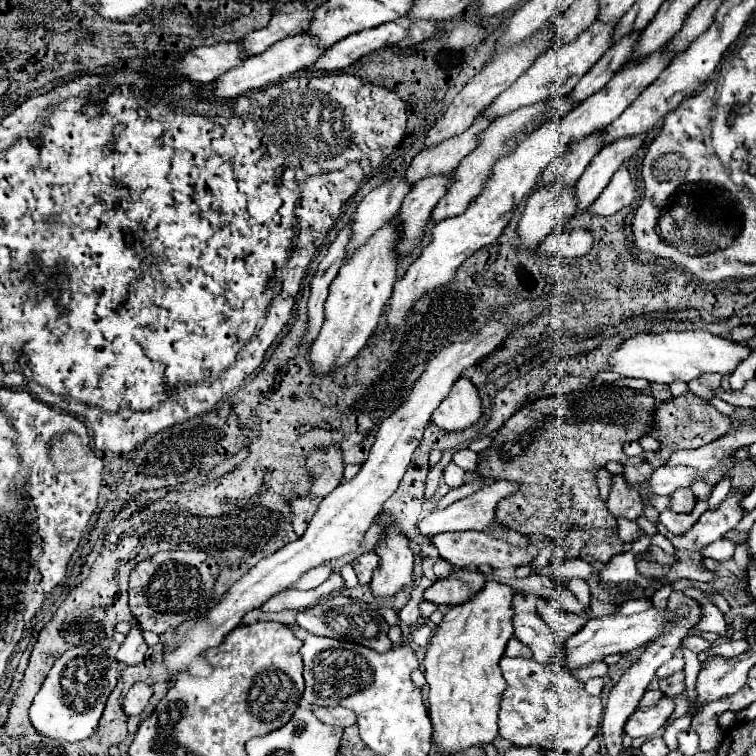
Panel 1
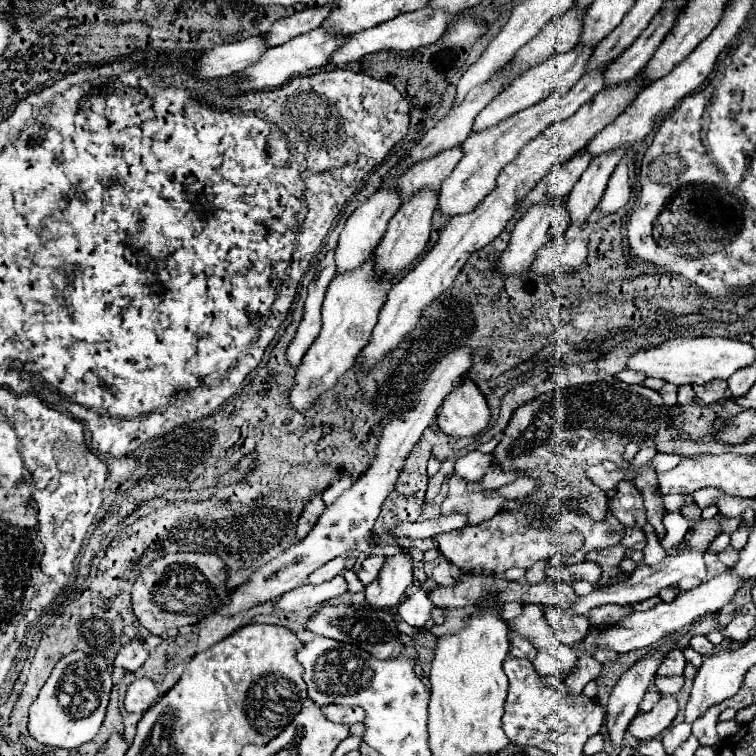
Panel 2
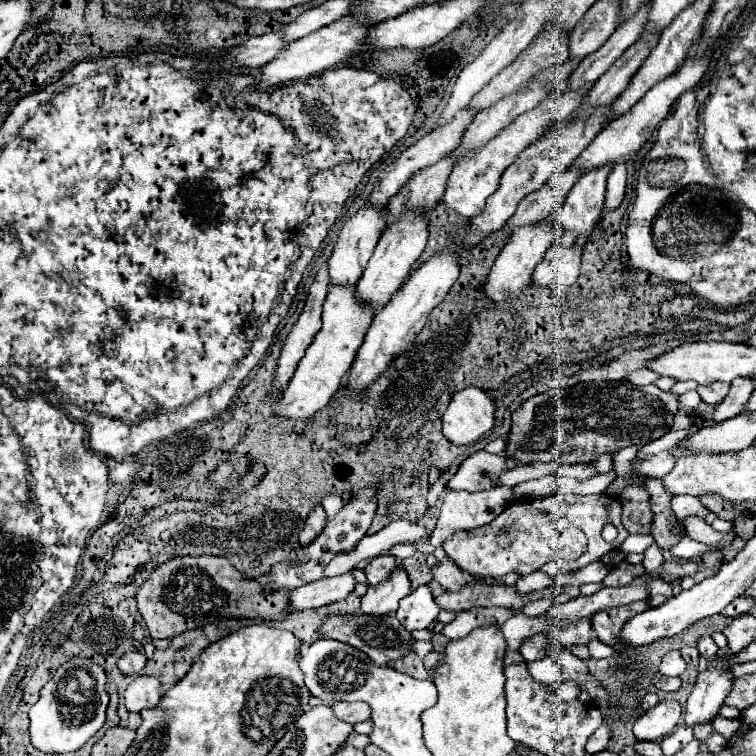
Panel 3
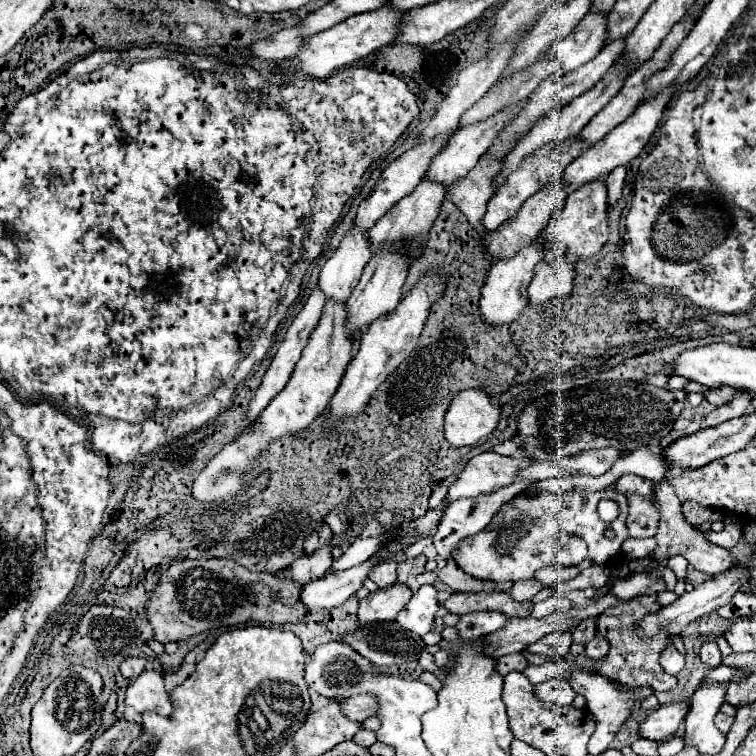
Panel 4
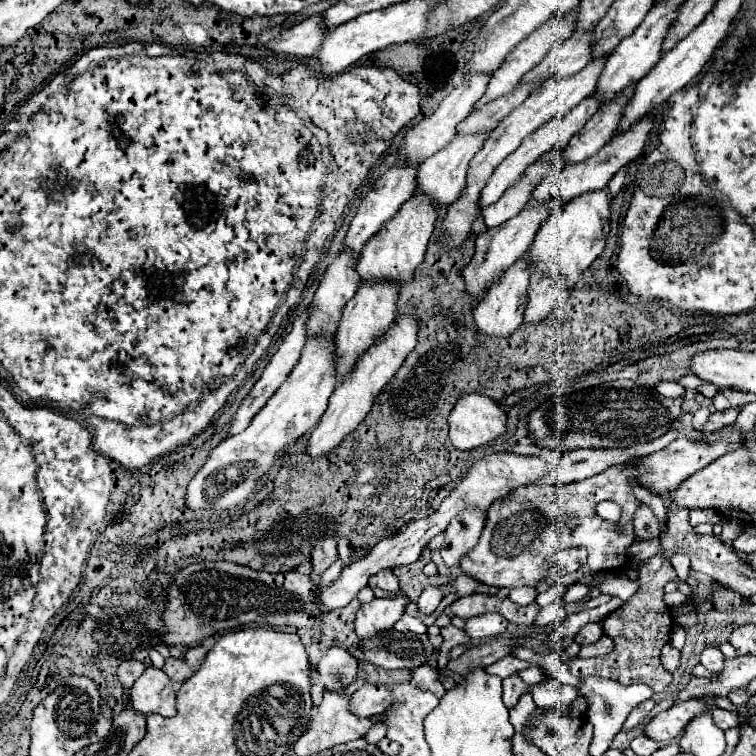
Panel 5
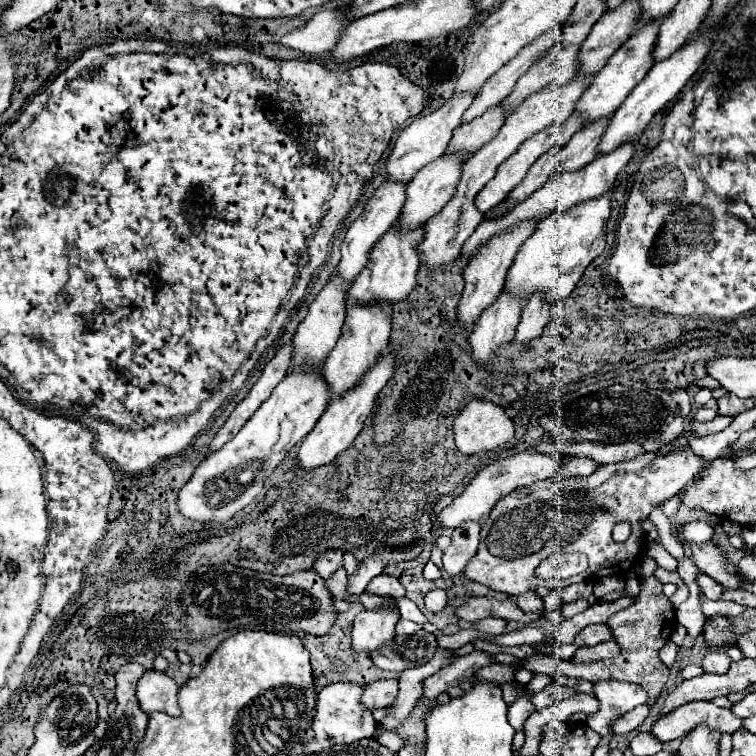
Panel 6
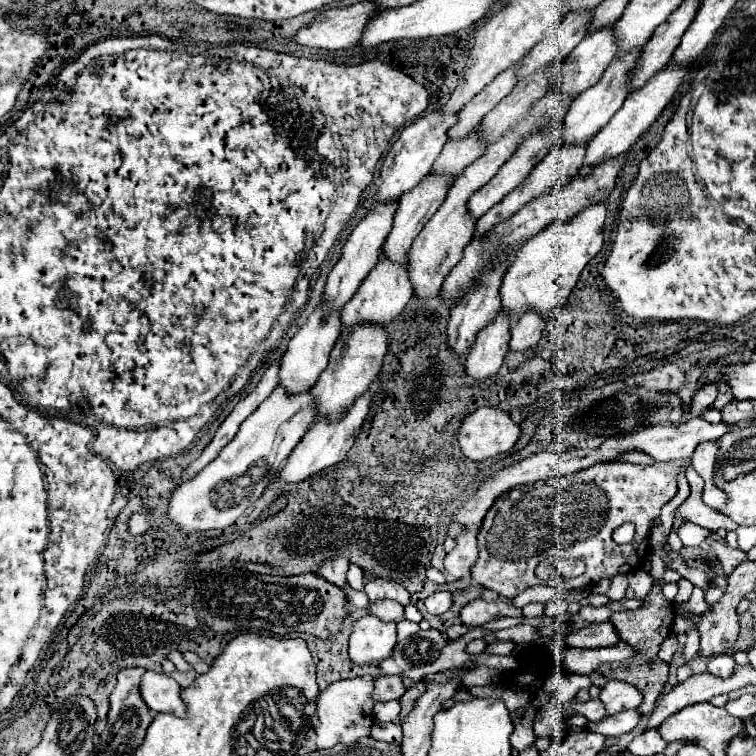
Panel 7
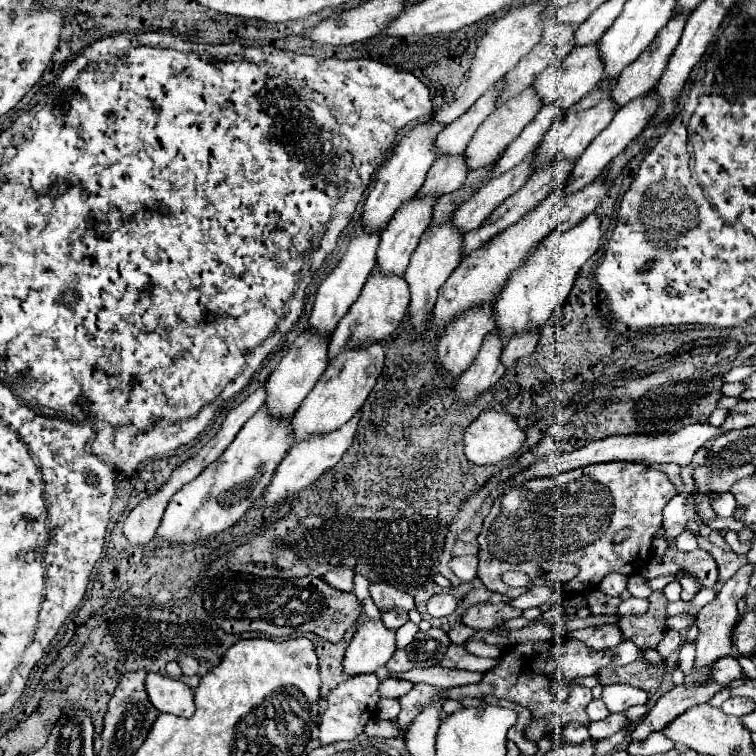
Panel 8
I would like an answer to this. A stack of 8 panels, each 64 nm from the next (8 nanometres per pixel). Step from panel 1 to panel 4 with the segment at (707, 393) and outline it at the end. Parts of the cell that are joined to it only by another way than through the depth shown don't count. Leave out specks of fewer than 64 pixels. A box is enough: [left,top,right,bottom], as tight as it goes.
[704,388,738,406]

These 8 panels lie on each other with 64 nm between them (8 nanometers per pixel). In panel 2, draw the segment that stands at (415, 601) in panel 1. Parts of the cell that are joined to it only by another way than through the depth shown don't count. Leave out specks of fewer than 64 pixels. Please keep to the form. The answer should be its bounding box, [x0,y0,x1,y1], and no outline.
[398,590,432,626]

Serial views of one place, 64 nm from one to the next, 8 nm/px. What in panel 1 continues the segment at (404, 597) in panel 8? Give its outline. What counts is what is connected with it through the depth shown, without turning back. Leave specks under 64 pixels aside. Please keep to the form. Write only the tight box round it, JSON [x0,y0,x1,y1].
[352,552,380,584]

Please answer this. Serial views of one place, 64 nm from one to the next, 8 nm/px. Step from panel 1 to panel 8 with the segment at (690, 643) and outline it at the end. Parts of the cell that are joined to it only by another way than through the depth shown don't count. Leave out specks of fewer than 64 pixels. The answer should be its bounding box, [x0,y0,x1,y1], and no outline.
[712,656,742,688]

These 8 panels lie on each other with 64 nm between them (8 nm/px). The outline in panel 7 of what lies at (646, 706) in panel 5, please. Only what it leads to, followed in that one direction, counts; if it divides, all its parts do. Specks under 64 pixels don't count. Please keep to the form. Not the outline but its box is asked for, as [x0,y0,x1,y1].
[588,710,640,736]

